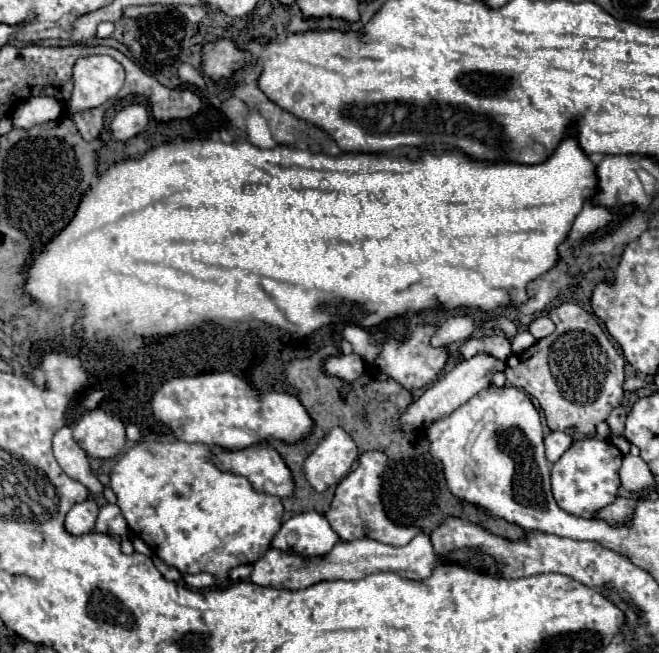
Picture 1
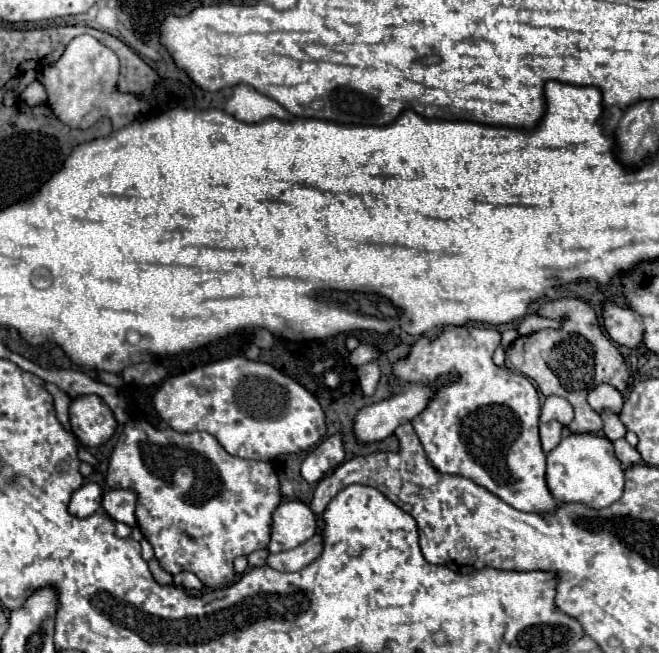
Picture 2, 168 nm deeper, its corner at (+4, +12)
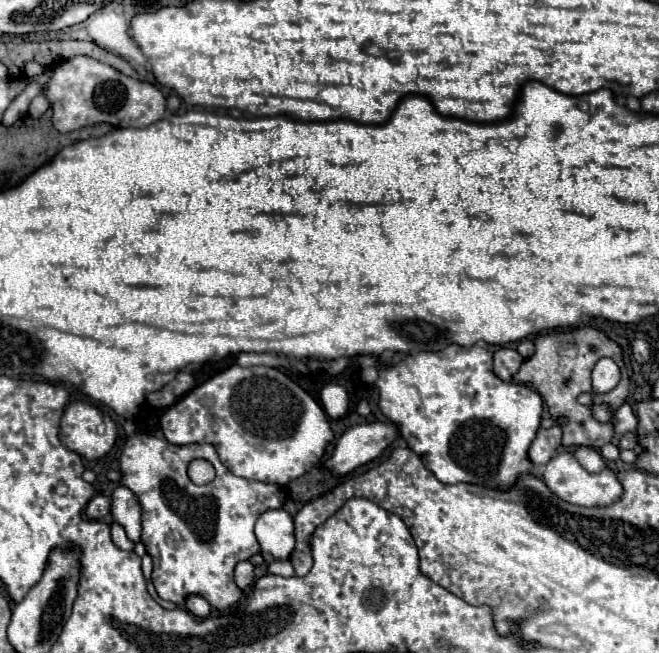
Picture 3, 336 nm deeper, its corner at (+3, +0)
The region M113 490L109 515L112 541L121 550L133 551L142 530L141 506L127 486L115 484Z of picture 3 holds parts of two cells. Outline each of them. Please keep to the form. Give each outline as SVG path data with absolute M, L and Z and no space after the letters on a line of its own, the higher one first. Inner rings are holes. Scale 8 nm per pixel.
M115 484L111 495L111 521L125 528L128 538L134 543L140 541L142 530L141 506L137 496L125 485Z
M111 521L110 533L112 541L115 543L117 547L121 548L121 550L125 551L134 550L135 543L128 538L126 530L125 528L123 528L123 526L121 526L121 524Z

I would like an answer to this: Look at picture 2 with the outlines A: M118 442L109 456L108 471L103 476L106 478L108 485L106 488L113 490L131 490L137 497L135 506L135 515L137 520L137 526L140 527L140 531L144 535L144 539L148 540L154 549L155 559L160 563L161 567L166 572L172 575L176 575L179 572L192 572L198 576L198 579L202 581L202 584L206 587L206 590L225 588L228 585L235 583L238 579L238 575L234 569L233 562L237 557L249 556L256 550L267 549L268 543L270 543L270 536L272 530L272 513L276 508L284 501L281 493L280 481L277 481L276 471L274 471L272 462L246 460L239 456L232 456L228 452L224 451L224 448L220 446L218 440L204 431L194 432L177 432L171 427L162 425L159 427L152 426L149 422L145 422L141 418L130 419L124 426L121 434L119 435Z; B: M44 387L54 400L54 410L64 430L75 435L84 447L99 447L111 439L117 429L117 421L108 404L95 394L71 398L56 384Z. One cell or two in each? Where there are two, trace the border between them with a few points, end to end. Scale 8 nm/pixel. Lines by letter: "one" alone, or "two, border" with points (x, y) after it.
A: one
B: two, border (73, 398), (68, 406), (68, 423), (73, 433)

